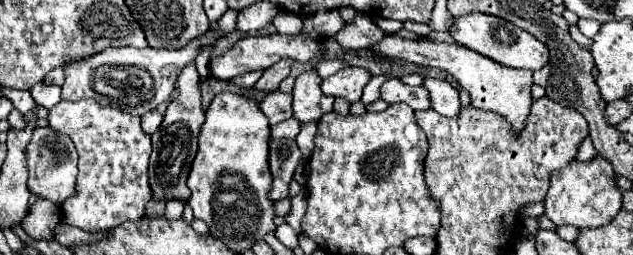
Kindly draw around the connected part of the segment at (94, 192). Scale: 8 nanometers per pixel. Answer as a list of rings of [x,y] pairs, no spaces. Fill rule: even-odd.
[[[92,98],[70,104],[68,108],[72,110],[66,112],[62,104],[56,104],[48,110],[48,126],[68,134],[80,154],[74,196],[66,198],[60,206],[64,222],[86,232],[104,232],[124,222],[140,220],[150,200],[148,158],[152,150],[150,136],[140,128],[140,116],[100,106]],[[64,114],[70,114],[68,122]]]

